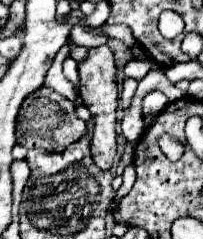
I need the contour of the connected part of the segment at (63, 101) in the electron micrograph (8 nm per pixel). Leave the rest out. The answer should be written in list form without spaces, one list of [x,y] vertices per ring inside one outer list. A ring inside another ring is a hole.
[[[38,88],[20,106],[16,120],[16,140],[26,148],[42,148],[46,152],[64,152],[64,148],[84,134],[86,124],[76,116],[76,104],[50,88]]]

